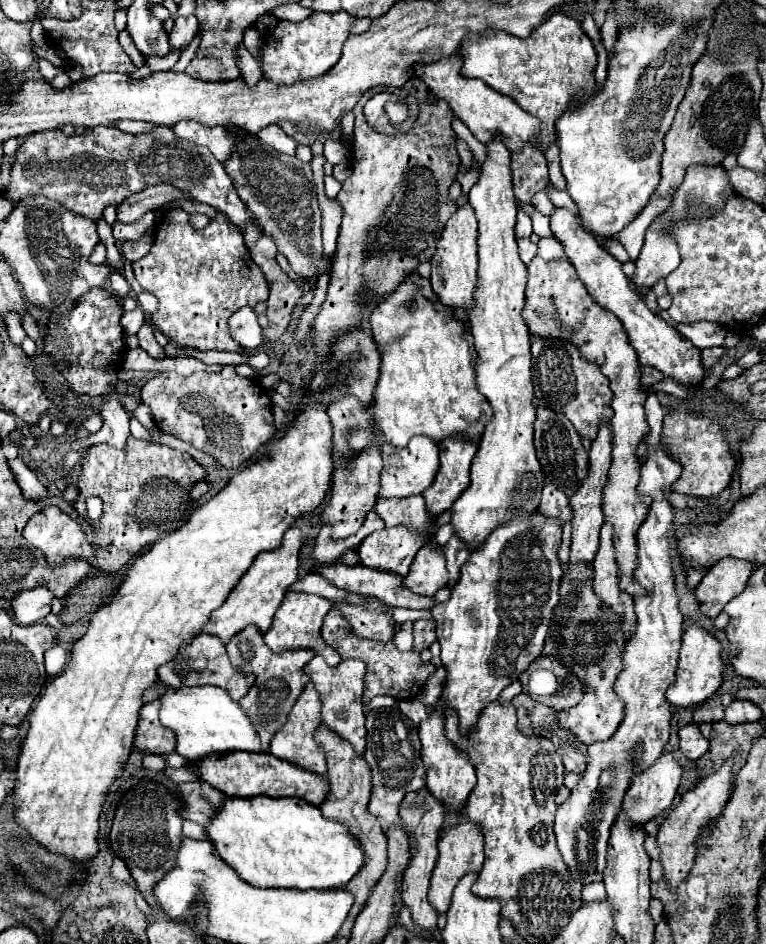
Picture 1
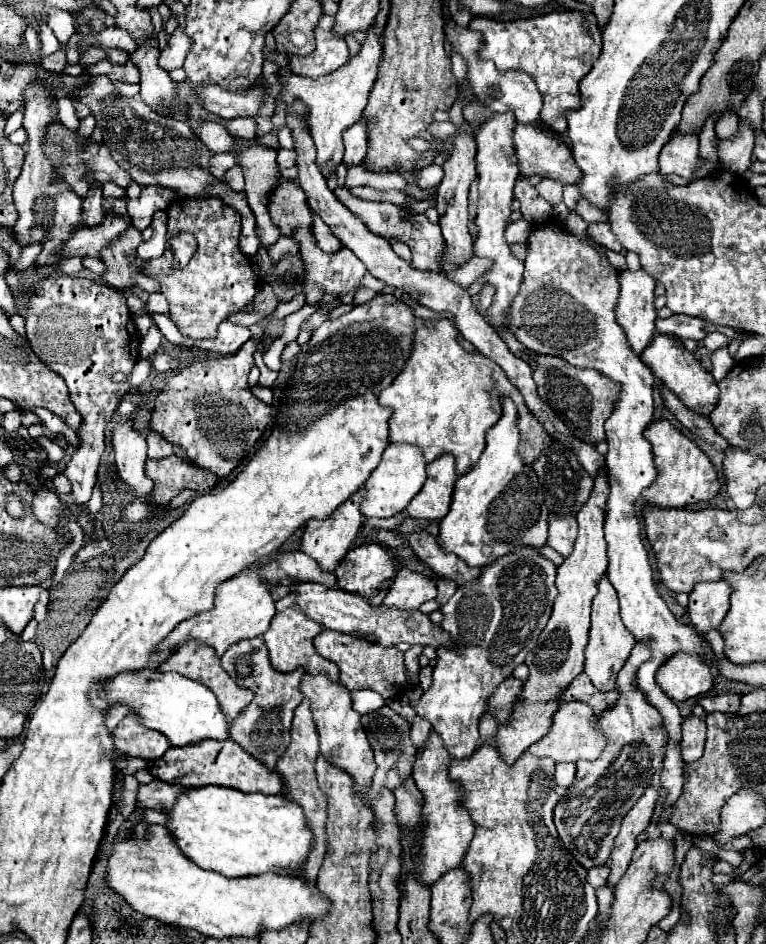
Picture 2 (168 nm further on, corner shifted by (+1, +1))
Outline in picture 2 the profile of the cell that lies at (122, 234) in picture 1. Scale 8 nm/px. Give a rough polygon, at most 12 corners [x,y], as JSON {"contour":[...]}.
{"contour":[[162,185],[142,187],[128,201],[132,225],[144,231],[152,215],[176,197]]}

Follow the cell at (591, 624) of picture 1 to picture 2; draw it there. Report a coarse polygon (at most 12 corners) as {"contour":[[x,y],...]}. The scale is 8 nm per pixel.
{"contour":[[570,701],[528,751],[554,763],[594,761],[606,745],[588,705]]}

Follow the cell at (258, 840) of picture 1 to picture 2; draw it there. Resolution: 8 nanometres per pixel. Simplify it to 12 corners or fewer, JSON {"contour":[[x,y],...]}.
{"contour":[[218,785],[178,795],[166,829],[226,877],[298,871],[302,809]]}

